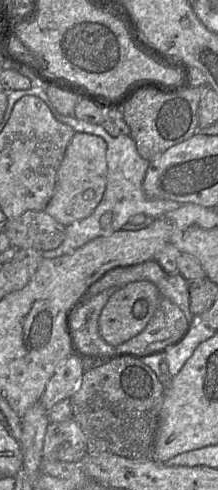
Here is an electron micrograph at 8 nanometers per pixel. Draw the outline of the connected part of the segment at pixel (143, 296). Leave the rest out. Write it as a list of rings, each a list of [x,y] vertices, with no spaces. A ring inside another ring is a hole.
[[[135,281],[116,289],[99,316],[100,335],[112,346],[118,346],[130,340],[146,327],[157,309],[161,297],[157,286],[149,281]]]

